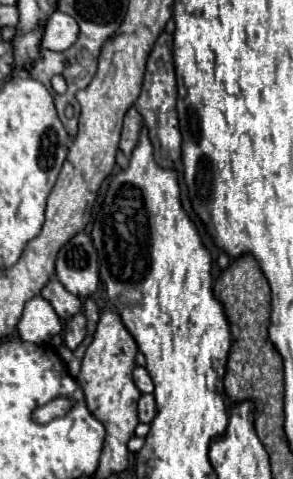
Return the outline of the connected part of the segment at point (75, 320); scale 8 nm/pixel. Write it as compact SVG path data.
M75 314L67 324L65 324L65 330L63 330L63 340L67 344L69 350L75 350L83 338L85 338L85 326L87 326L87 318L83 314Z

